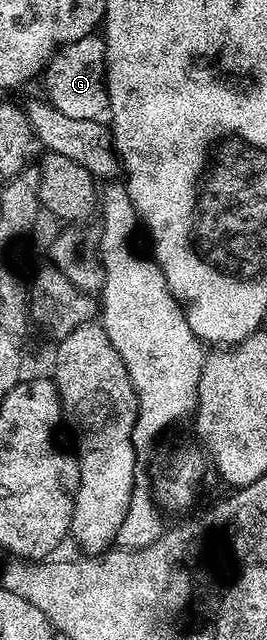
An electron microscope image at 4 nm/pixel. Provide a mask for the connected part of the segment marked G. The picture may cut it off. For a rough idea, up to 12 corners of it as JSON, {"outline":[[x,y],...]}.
{"outline":[[93,33],[43,73],[46,99],[69,118],[108,109],[106,46]]}

